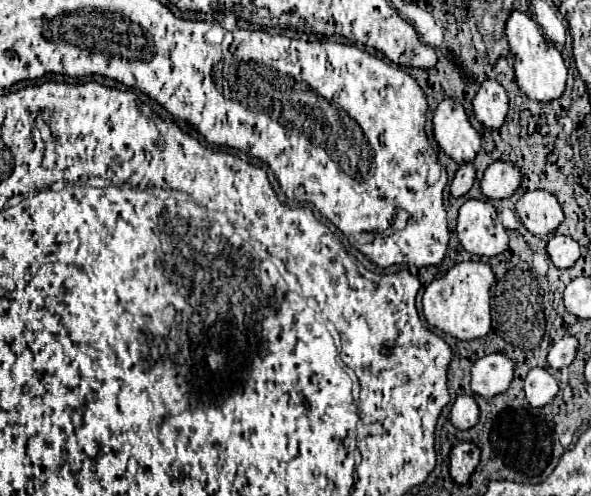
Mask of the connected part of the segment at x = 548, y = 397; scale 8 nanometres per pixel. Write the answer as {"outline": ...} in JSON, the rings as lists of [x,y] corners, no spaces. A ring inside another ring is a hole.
{"outline":[[[536,367],[526,375],[524,391],[526,391],[526,399],[532,407],[544,407],[556,397],[558,383],[546,369]]]}

